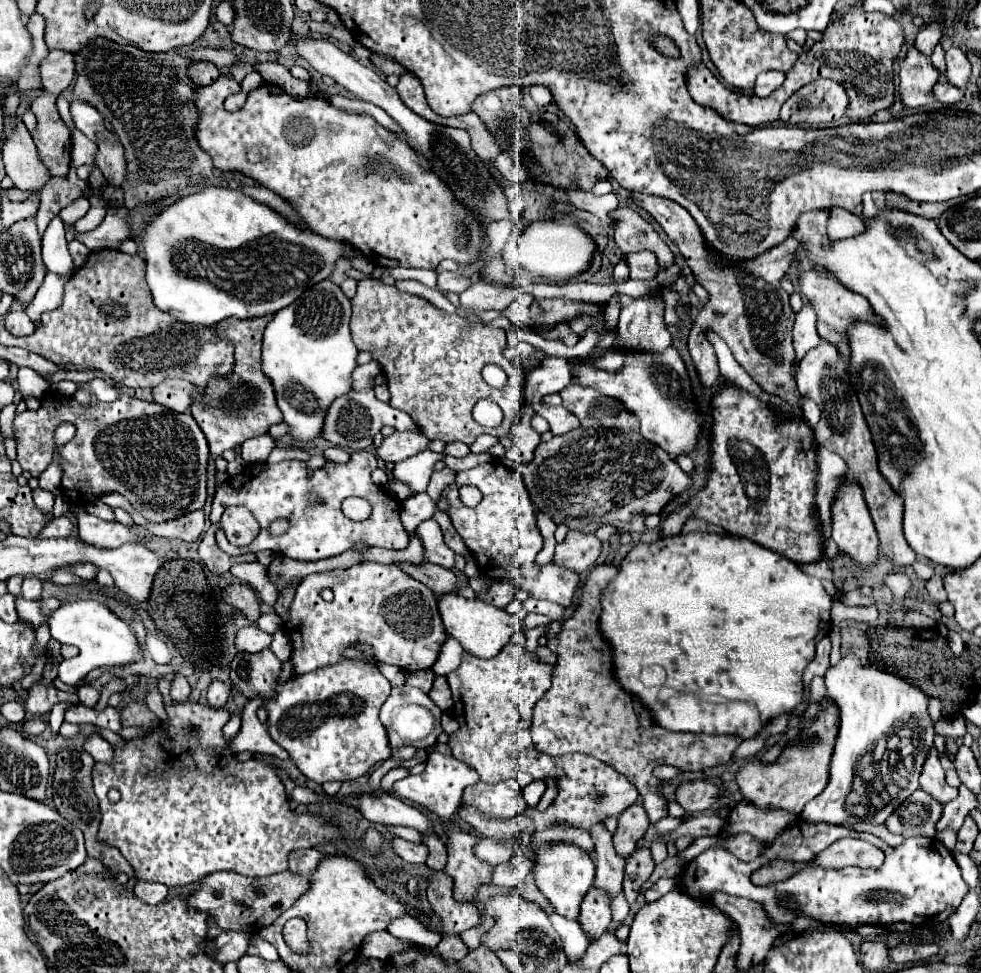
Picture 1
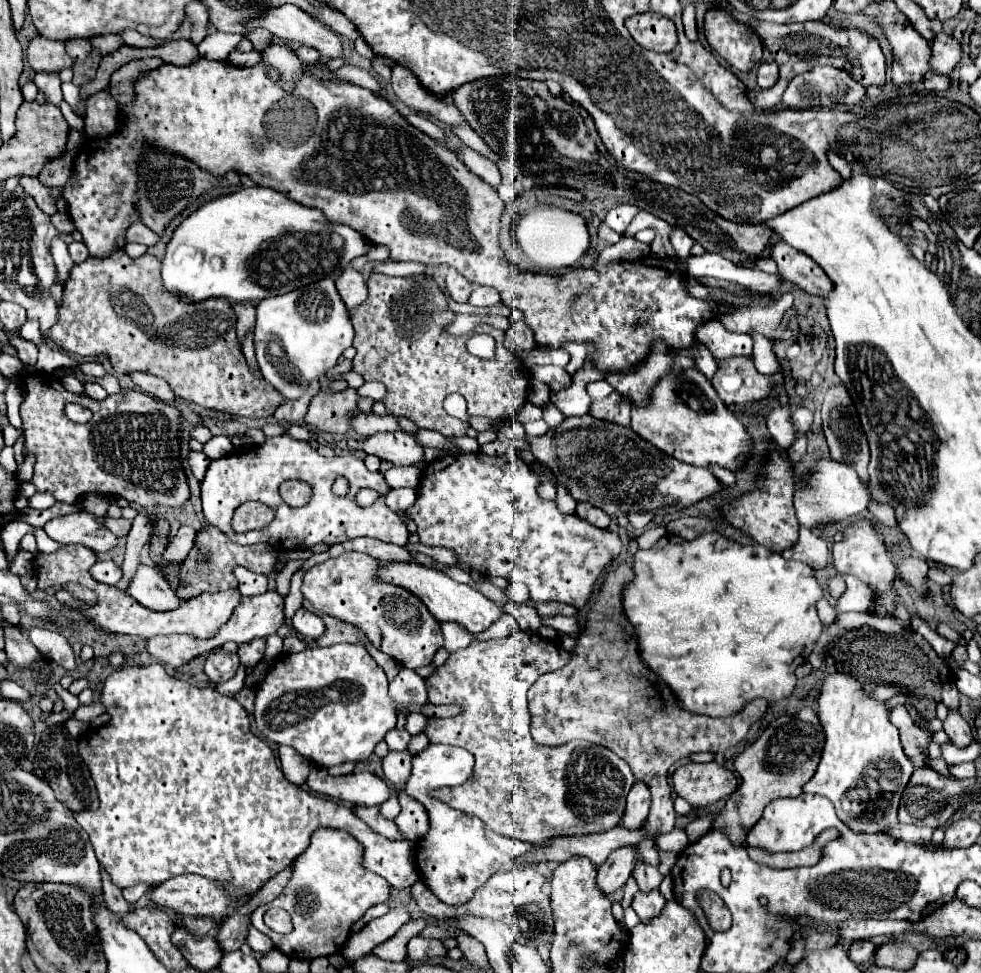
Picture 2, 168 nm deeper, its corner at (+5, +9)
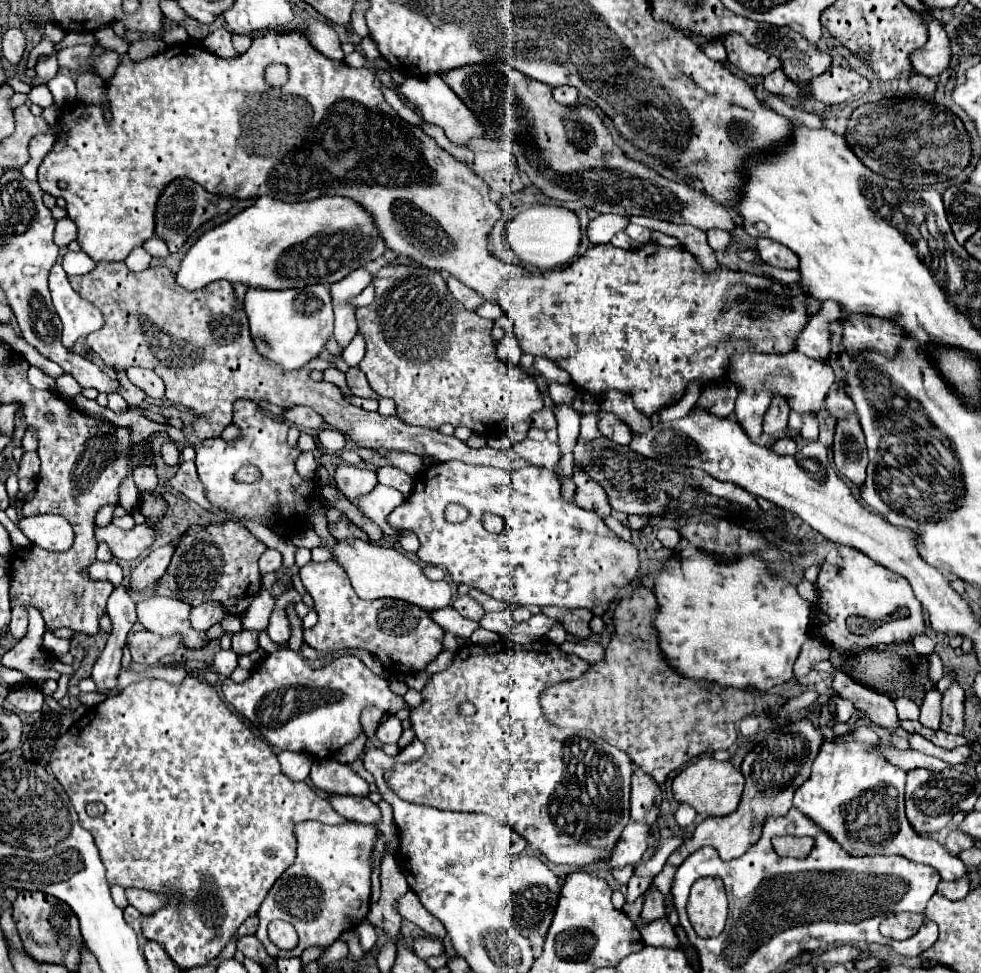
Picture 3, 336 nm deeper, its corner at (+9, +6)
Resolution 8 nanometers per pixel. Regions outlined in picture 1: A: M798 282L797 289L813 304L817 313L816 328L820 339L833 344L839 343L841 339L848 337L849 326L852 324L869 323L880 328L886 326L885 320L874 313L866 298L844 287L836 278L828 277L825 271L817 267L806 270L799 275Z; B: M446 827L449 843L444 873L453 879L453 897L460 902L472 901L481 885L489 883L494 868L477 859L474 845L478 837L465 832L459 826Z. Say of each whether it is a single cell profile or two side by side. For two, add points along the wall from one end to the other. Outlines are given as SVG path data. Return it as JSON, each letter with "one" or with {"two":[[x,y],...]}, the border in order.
{"A":"one","B":"one"}

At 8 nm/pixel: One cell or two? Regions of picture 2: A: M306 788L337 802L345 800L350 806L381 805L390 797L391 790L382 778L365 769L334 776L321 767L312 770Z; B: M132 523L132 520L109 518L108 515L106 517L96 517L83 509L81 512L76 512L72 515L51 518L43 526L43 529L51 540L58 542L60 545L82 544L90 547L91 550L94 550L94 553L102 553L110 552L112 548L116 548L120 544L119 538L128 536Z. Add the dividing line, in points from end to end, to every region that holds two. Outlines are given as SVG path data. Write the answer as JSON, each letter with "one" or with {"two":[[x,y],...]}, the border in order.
{"A":"one","B":{"two":[[96,517],[99,524],[110,529],[119,537]]}}

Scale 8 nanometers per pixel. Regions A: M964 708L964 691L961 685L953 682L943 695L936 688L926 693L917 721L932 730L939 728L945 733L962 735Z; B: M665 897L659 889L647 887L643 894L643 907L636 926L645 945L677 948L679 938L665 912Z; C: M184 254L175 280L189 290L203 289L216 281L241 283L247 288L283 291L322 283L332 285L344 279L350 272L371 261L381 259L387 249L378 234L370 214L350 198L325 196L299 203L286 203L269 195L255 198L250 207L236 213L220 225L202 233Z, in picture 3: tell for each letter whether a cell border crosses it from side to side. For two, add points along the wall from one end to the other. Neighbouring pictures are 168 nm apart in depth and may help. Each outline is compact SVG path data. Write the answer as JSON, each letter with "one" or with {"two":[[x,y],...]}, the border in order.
{"A":{"two":[[943,695],[940,699],[939,727]]},"B":{"two":[[666,916],[660,916],[649,923],[637,926]]},"C":"one"}

